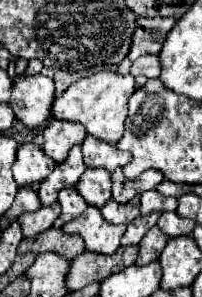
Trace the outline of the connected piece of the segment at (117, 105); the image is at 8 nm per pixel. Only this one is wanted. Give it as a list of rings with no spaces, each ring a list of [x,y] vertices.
[[[97,72],[93,76],[73,82],[61,96],[53,102],[53,116],[59,120],[81,122],[87,134],[93,134],[99,140],[115,144],[125,130],[127,118],[127,100],[135,90],[135,80],[131,74],[123,76],[117,72]]]

